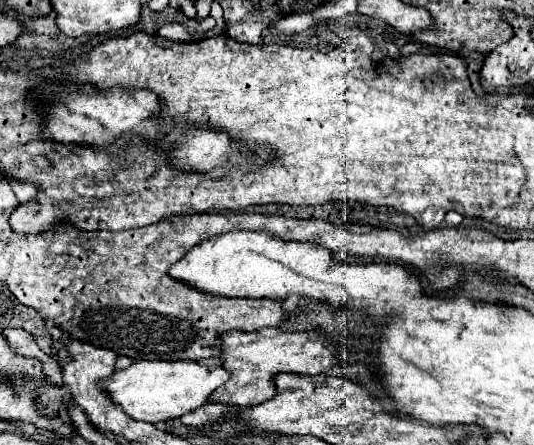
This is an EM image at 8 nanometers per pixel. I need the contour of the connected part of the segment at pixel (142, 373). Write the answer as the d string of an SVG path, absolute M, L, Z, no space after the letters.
M136 361L128 369L100 379L100 389L134 421L160 423L206 405L208 395L226 381L228 373L222 367L200 365L196 361Z

